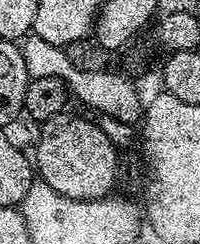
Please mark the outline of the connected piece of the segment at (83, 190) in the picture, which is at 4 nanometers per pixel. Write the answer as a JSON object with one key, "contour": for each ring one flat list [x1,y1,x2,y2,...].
{"contour":[[71,111,58,113,38,126,33,165,43,183,73,200,106,197,119,177,119,153,106,131,83,117,74,117]]}

